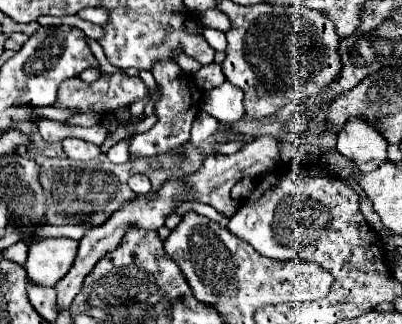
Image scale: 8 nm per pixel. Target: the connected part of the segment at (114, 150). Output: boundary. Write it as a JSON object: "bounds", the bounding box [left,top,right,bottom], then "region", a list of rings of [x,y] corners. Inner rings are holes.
{"bounds":[107,138,130,163],"region":[[[125,138],[115,146],[113,146],[107,153],[107,157],[112,163],[125,163],[130,159],[129,157],[129,138]]]}

